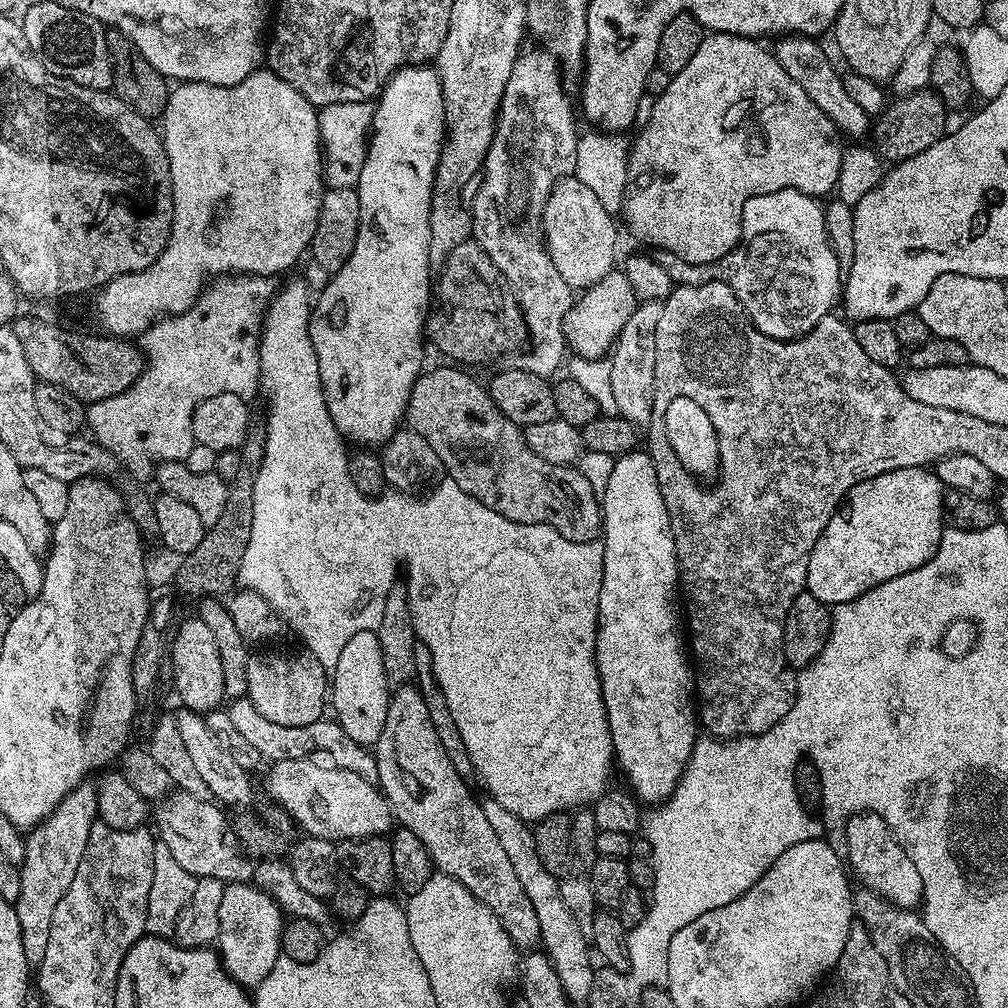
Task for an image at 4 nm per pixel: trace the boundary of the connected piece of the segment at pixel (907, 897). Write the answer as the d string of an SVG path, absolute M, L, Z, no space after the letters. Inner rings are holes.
M858 812L844 823L844 848L846 864L851 875L861 880L869 892L877 892L899 908L919 909L922 904L924 885L920 882L918 866L908 857L904 845L896 839L890 826L878 814ZM848 851L848 856L847 852Z

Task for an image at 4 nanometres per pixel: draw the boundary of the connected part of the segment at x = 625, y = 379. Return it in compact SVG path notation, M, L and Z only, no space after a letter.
M646 300L637 303L634 314L622 326L620 336L610 353L610 387L614 389L614 406L624 420L637 426L647 426L654 410L654 334L656 323L662 318L662 303L658 300Z

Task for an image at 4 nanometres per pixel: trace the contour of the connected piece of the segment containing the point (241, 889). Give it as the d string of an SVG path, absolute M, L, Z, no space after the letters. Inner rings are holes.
M228 884L222 894L218 910L220 939L218 955L228 975L245 990L255 990L274 970L274 962L282 955L280 935L286 923L285 913L280 911L270 893L257 888L255 884Z

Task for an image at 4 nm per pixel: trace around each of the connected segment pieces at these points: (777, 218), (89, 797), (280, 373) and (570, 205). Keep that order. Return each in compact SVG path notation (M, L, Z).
M783 188L778 191L770 191L762 195L751 196L743 204L742 226L740 227L740 241L736 248L722 258L716 258L712 262L706 263L690 263L684 258L679 258L676 254L669 251L658 250L655 253L656 261L662 266L666 274L670 275L670 280L675 287L684 286L702 286L708 285L710 282L718 282L724 284L734 291L739 298L740 305L743 306L744 312L751 318L752 324L760 333L766 334L767 337L772 337L775 340L792 340L808 333L822 317L829 315L833 311L833 304L839 299L842 287L843 277L838 266L837 256L833 252L833 248L829 246L828 235L826 234L825 216L823 205L813 196L802 194L793 188Z
M95 783L78 785L58 802L56 809L37 828L27 833L24 841L24 860L19 864L20 882L18 898L14 902L18 914L18 926L22 926L22 946L26 950L29 965L39 966L42 954L46 954L46 942L50 942L50 922L54 922L54 910L58 902L70 890L74 874L78 874L78 862L84 860L92 825L98 820L98 794Z
M307 279L292 280L288 285L281 287L268 303L268 311L264 317L264 326L260 329L260 388L266 390L268 388L268 424L266 423L266 431L264 434L264 457L260 463L259 470L256 471L256 481L254 482L254 522L250 526L250 542L246 546L246 554L240 563L240 574L238 577L239 583L243 585L249 592L256 592L262 598L266 598L266 602L271 606L272 611L280 617L285 625L288 624L294 631L300 635L300 640L305 644L303 646L311 655L321 664L328 664L328 660L338 660L336 656L328 656L328 576L332 576L332 568L344 568L344 560L348 560L348 556L376 556L376 560L384 560L384 564L388 564L388 568L393 568L398 562L402 562L403 567L408 567L408 584L406 583L406 591L408 594L408 605L410 606L410 614L412 615L412 623L416 626L417 637L426 645L430 646L430 658L434 666L434 678L438 678L438 686L442 686L442 694L446 694L446 706L450 706L450 714L454 714L454 726L458 726L458 734L462 734L462 742L466 742L466 750L468 751L467 763L473 764L476 767L476 772L480 775L482 783L488 787L487 795L493 800L497 800L502 806L506 806L506 810L510 810L510 814L518 814L518 818L529 822L535 822L546 818L555 812L568 812L569 810L579 809L581 806L587 805L589 802L595 801L596 797L600 796L609 787L608 775L611 774L612 768L614 772L614 753L612 750L612 739L610 738L610 726L606 718L606 706L602 698L602 690L600 689L600 675L596 669L596 619L598 618L598 594L602 590L602 574L604 573L604 546L603 543L593 542L574 542L570 538L562 538L550 526L545 524L519 524L513 520L507 520L502 514L498 514L494 510L490 510L486 506L482 506L482 502L478 502L470 494L466 494L466 490L462 490L462 486L458 486L452 480L447 478L441 479L436 489L429 494L428 497L412 496L407 491L385 490L380 495L375 497L366 497L358 492L357 487L351 481L351 476L347 470L348 457L346 455L345 441L342 439L340 432L334 426L334 422L330 418L330 410L326 410L326 398L322 390L322 378L318 374L318 354L314 354L314 346L310 342L310 330L308 329L308 317L310 315L310 296L308 300L308 292L310 293L310 285Z
M565 178L553 186L552 193L546 198L546 206L542 223L544 225L544 242L550 254L550 262L554 262L558 274L562 274L562 279L574 290L592 288L606 274L614 270L612 264L616 260L616 224L613 213L598 202L598 197L592 193L587 186L582 186L582 182L575 178Z

